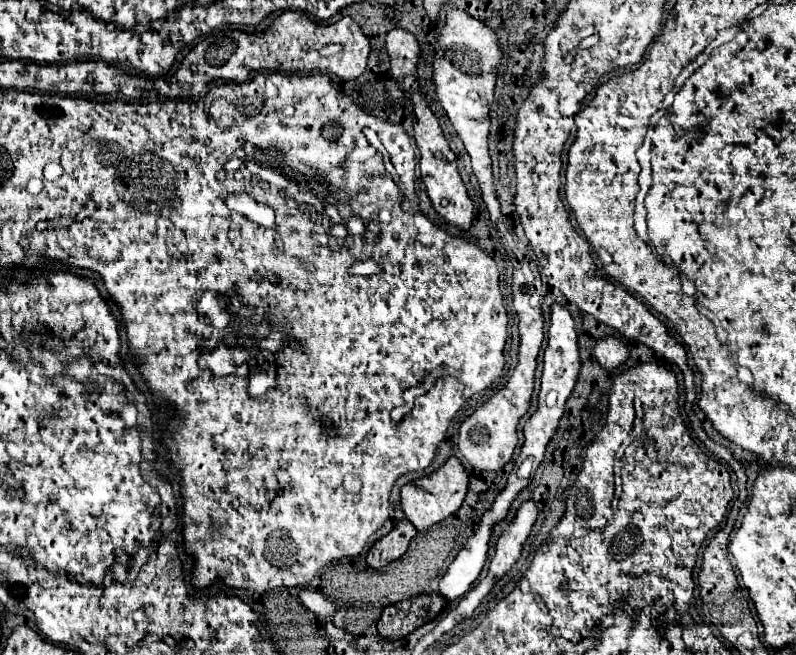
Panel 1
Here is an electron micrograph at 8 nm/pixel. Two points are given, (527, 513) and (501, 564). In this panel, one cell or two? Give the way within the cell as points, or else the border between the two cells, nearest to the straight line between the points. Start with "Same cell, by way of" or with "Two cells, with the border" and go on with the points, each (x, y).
Same cell, by way of (505, 560)

